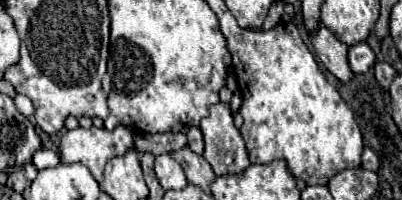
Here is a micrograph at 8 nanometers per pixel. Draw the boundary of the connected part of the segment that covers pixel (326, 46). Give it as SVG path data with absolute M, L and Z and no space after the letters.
M318 23L318 27L312 31L310 41L314 45L318 59L332 75L336 75L342 81L348 81L352 77L352 71L348 65L348 45L338 41L330 29Z

